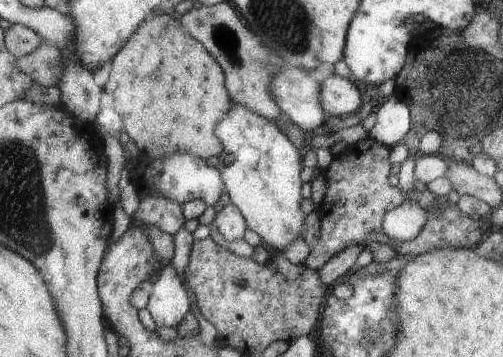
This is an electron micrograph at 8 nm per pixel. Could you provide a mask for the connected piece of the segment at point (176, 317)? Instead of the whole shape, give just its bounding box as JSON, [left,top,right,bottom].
[146,262,191,327]

